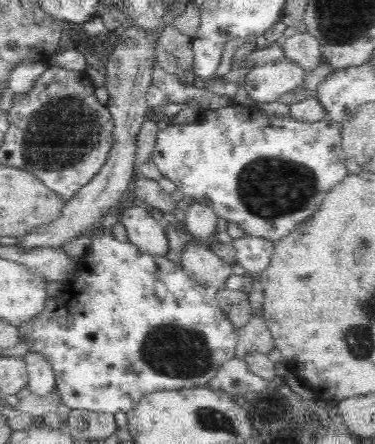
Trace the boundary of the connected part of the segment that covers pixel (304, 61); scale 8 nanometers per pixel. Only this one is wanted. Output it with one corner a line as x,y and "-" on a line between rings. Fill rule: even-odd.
308,32
294,34
291,38
283,39
281,44
284,58
294,61
305,73
318,68
324,60
320,44

